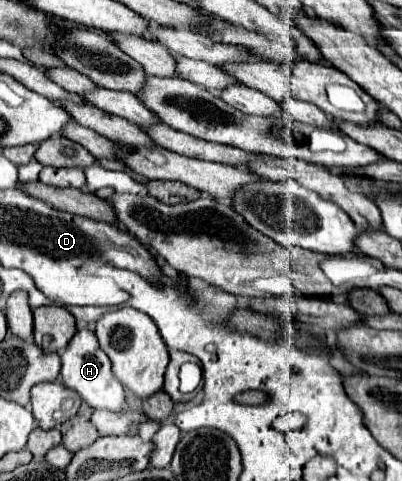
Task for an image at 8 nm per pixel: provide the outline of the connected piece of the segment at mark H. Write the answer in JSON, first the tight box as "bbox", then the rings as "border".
{"bbox":[61,329,125,411],"border":[[[77,329],[73,339],[69,341],[67,349],[61,353],[61,379],[63,383],[77,391],[85,403],[89,403],[95,409],[109,409],[109,411],[121,411],[125,409],[125,393],[123,385],[111,371],[109,357],[101,351],[97,337],[91,329]]]}

